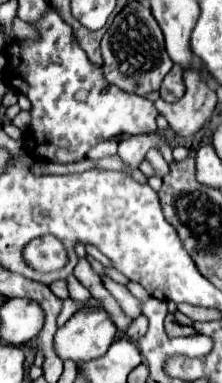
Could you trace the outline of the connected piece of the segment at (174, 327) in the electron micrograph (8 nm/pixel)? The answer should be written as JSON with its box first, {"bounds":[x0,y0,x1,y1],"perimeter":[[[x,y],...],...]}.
{"bounds":[164,314,196,336],"perimeter":[[[168,314],[164,326],[166,326],[168,336],[192,336],[192,334],[196,334],[196,330],[192,326],[182,326],[182,324],[174,322],[174,316],[172,314]]]}

